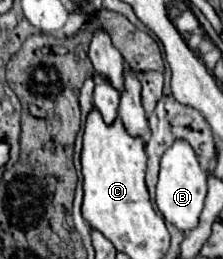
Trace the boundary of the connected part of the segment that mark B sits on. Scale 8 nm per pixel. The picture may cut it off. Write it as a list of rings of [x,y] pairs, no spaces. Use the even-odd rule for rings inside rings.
[[[175,141],[161,159],[161,173],[157,183],[157,207],[163,213],[163,217],[173,223],[179,231],[187,233],[197,227],[199,215],[203,211],[207,195],[207,173],[199,167],[199,161],[195,157],[195,151],[187,141]]]

